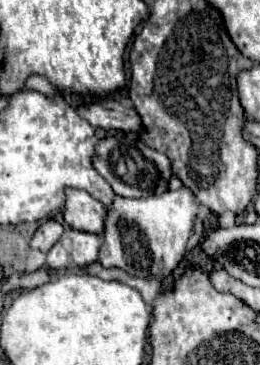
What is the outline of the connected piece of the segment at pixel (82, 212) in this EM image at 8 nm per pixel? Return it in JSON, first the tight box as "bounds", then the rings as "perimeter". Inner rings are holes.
{"bounds":[63,189,105,233],"perimeter":[[[65,189],[63,219],[79,231],[103,233],[105,207],[83,189]]]}

